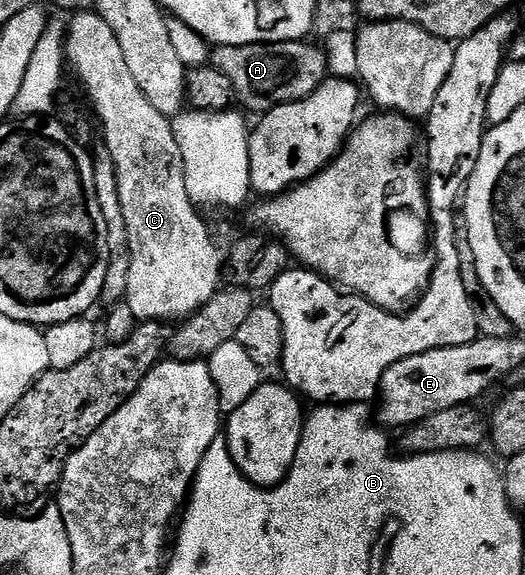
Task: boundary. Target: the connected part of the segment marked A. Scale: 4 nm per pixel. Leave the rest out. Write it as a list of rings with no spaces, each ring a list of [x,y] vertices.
[[[300,40],[298,42],[258,42],[248,46],[215,46],[211,52],[209,64],[233,83],[235,97],[240,103],[244,102],[251,110],[266,112],[283,102],[305,100],[305,96],[312,94],[319,85],[327,81],[329,77],[327,55],[320,47],[318,50],[309,43],[310,41]]]

